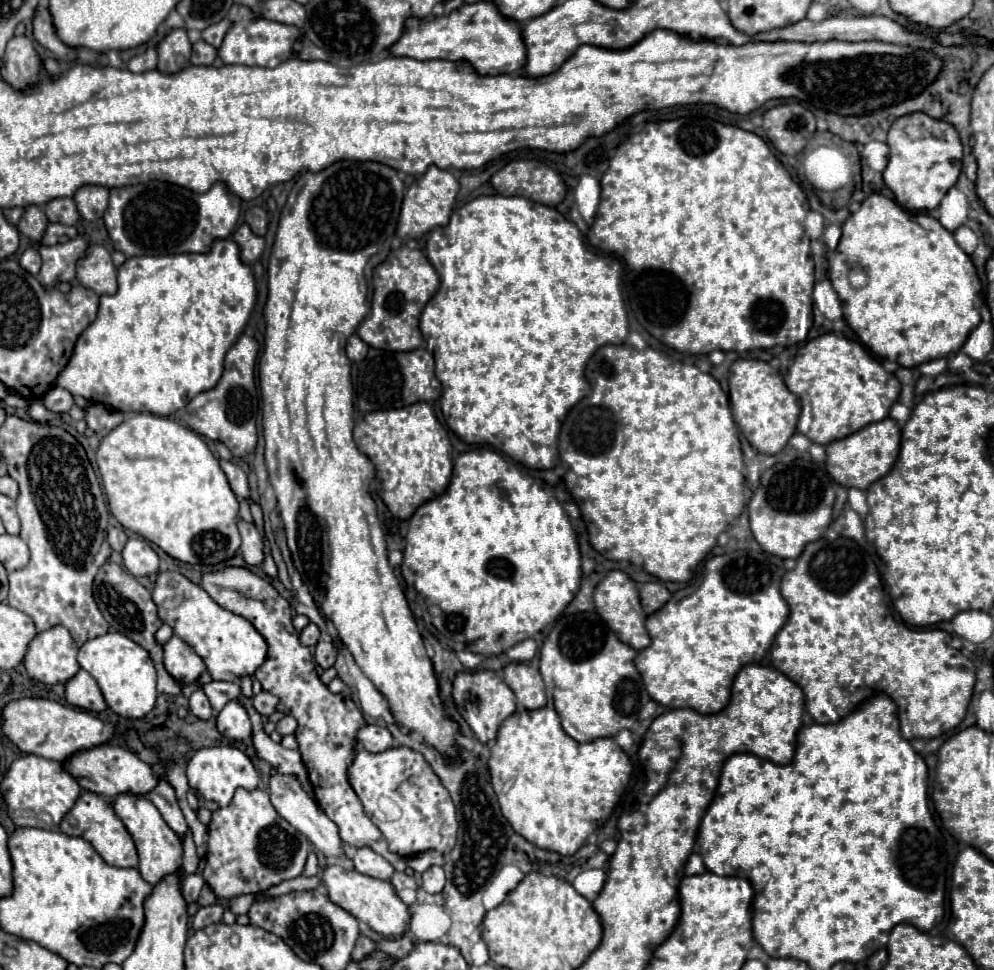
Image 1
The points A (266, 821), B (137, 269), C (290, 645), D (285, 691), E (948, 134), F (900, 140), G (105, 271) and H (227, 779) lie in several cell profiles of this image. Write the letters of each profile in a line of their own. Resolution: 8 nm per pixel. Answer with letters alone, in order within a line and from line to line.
A
B
C D
E F
G
H

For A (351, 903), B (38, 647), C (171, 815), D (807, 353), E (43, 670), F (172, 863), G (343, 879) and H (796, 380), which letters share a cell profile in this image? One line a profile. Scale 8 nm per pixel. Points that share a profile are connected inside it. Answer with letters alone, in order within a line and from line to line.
A G
B E
C
D H
F

